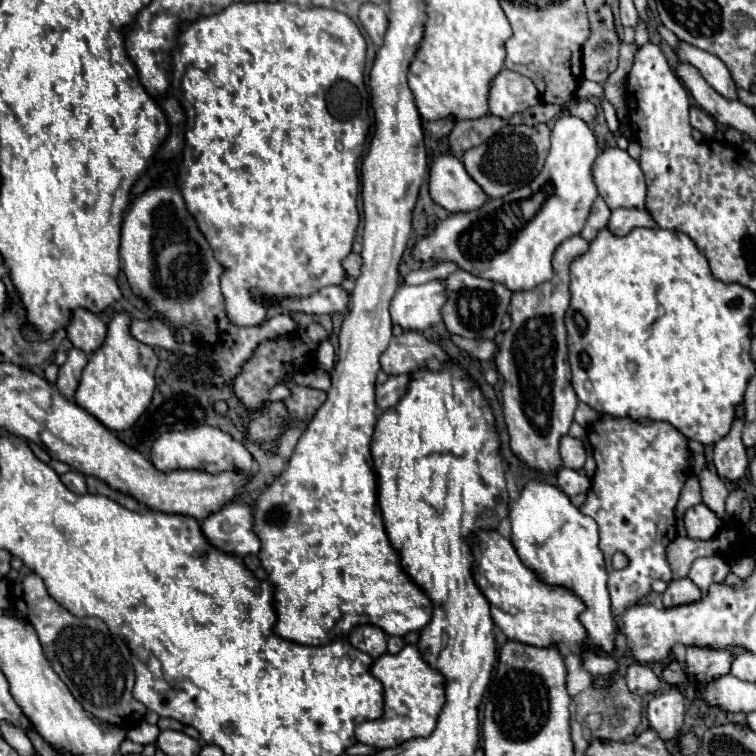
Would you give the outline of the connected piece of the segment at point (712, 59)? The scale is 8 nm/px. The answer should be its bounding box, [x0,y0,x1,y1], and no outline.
[673,40,737,100]

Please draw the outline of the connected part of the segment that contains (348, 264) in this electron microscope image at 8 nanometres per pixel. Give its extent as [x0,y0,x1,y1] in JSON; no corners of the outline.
[343,252,363,278]

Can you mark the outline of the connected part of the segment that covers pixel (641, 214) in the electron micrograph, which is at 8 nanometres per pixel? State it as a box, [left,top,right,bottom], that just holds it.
[607,208,657,236]

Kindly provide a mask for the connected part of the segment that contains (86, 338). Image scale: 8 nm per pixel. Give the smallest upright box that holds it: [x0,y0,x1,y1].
[67,308,107,354]

